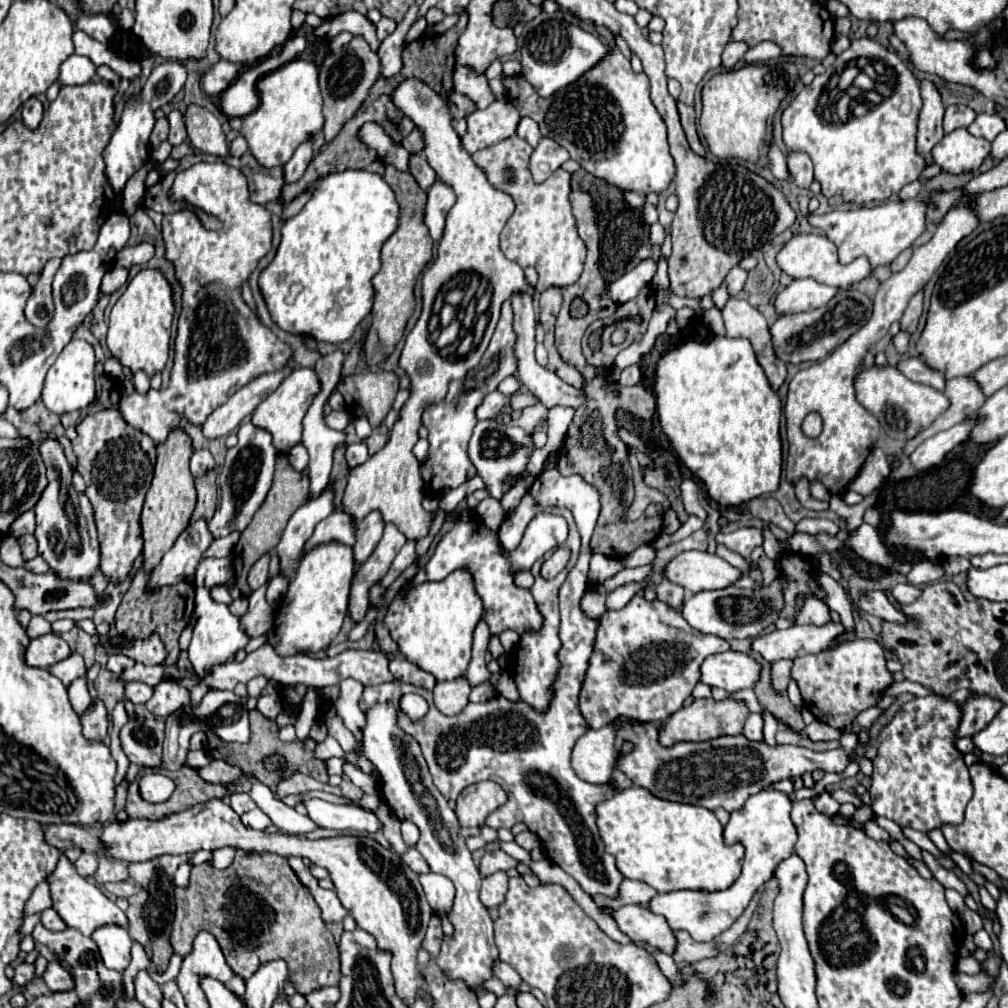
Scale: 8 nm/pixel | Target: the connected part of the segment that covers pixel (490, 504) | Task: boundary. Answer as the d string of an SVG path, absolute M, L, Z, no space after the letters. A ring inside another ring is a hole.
M485 498L477 508L477 516L483 520L483 524L487 524L487 528L491 530L491 532L497 532L497 528L501 526L501 522L505 520L505 512L503 512L503 508L501 508L501 504L497 502L497 500L493 500L493 498Z

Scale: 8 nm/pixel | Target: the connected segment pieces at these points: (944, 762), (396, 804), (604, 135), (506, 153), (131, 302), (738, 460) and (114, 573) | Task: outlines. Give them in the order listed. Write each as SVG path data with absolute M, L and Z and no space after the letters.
M937 694L915 698L895 714L891 724L879 736L879 754L873 758L873 784L869 788L871 808L875 816L885 816L897 822L899 826L915 828L919 832L927 832L931 828L939 828L943 822L959 824L963 822L965 806L973 796L971 780L967 766L963 762L963 754L953 746L955 730L959 726L961 710L953 700L941 700Z
M373 706L367 712L367 726L363 730L363 754L379 772L379 794L385 804L399 818L407 818L417 824L421 838L415 848L421 852L431 872L451 878L457 888L455 904L447 914L447 918L455 926L455 934L453 938L443 938L437 964L441 966L441 970L447 972L449 978L461 978L469 988L477 990L481 988L483 980L491 978L491 964L497 958L497 948L493 942L493 920L479 900L481 876L471 858L471 852L465 846L465 838L461 834L461 826L455 812L447 806L447 800L431 782L431 774L425 764L425 758L421 756L419 744L411 736L403 734L395 722L397 712L393 706Z
M595 26L595 32L609 44L611 52L575 84L561 88L549 98L541 98L523 76L507 76L503 84L507 86L509 100L521 116L529 116L539 124L543 136L565 146L571 158L589 174L621 190L663 192L675 174L675 166L667 146L665 122L649 98L649 78L643 72L631 70L629 58L621 54L607 28Z
M511 136L509 140L475 152L473 162L485 170L489 182L495 188L513 196L515 212L501 232L501 250L519 266L533 266L539 274L539 282L535 288L543 292L549 286L567 286L579 280L585 260L585 244L577 234L571 204L567 198L571 190L569 172L559 168L545 182L535 184L529 172L531 152L533 148L523 138Z
M141 270L121 294L109 314L107 348L131 372L143 370L149 378L165 368L169 358L169 338L173 322L171 288L159 270Z
M715 336L709 342L699 342L699 340L687 340L681 346L669 348L659 360L657 360L657 368L655 368L655 402L657 402L657 416L661 422L663 432L667 434L669 442L673 444L675 452L679 454L679 458L683 460L683 464L705 482L709 496L723 504L723 506L739 506L741 502L747 502L751 498L757 498L761 494L769 494L775 492L779 486L779 476L781 476L781 438L779 438L779 418L781 418L781 402L777 392L771 390L767 376L763 372L763 368L759 366L759 362L755 360L755 352L751 348L751 344L745 338L727 338L727 336Z
M109 408L87 414L81 420L77 426L77 438L73 440L73 450L77 456L77 472L87 484L85 494L95 512L101 544L101 570L111 582L121 582L129 574L133 560L143 550L139 516L153 478L157 458L155 442L147 434L131 428L119 410Z

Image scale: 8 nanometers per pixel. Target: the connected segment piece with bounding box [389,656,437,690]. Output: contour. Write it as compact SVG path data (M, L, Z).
M403 656L389 660L389 668L391 668L391 672L397 680L409 682L409 684L415 684L415 686L423 686L427 690L433 690L435 682L437 682L435 676L431 676L429 672L423 672L423 668L419 668L417 664L411 664Z

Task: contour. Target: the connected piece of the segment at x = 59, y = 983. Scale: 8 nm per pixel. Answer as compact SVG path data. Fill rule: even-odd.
M49 962L49 968L43 974L43 980L51 992L71 992L71 988L75 988L71 974L59 962Z

